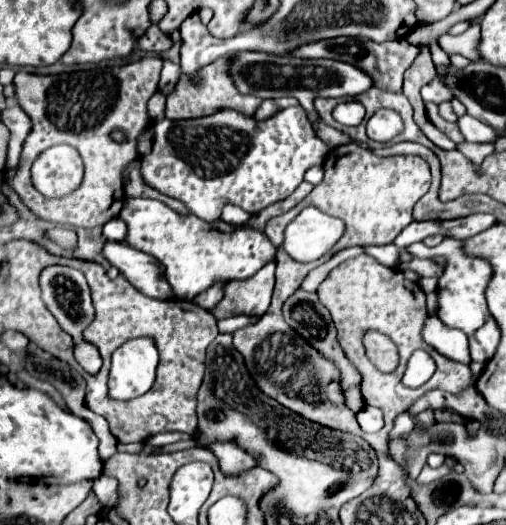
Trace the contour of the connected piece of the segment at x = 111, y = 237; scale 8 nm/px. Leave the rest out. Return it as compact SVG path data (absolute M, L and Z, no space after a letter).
M121 217L111 219L105 227L103 227L103 235L107 241L123 241L127 235L127 225Z

